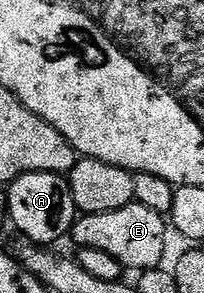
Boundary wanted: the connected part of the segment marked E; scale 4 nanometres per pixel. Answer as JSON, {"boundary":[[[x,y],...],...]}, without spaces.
{"boundary":[[[134,201],[117,212],[82,215],[71,230],[70,237],[75,238],[76,247],[101,248],[101,252],[109,252],[109,256],[113,256],[128,271],[142,272],[156,269],[162,263],[159,261],[167,250],[167,230],[169,234],[164,215]]]}

